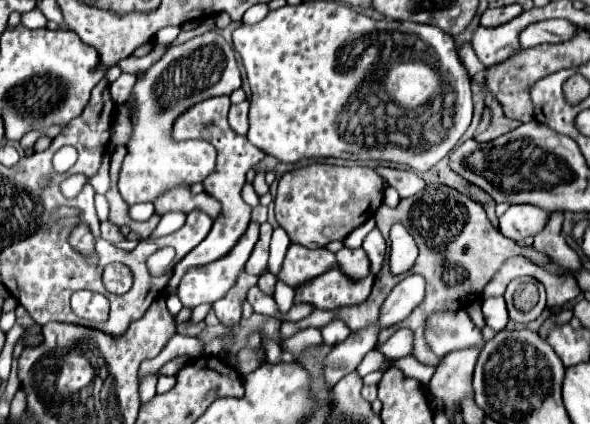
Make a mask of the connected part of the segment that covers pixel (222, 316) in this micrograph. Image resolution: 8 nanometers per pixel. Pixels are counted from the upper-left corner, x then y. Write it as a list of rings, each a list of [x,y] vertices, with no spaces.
[[[241,272],[239,278],[237,278],[237,282],[235,282],[235,286],[233,286],[221,300],[217,300],[217,302],[213,304],[213,310],[215,310],[217,318],[219,318],[221,324],[225,324],[229,330],[239,324],[239,320],[241,320],[241,310],[243,310],[241,306],[243,306],[243,300],[245,300],[245,296],[247,296],[247,290],[249,290],[251,286],[255,286],[258,280],[259,278],[257,278],[257,276],[247,274],[247,272]]]

